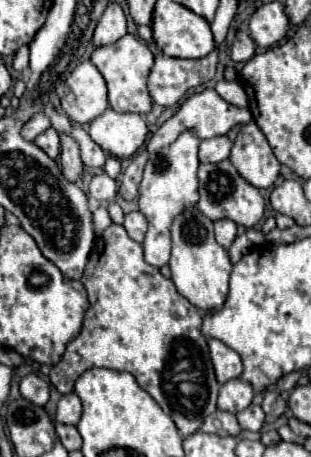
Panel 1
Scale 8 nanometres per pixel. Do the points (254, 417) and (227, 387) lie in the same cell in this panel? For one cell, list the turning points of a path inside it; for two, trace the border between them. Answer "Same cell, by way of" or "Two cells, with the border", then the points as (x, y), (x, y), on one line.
Two cells, with the border (236, 415), (236, 412), (241, 412), (242, 410), (245, 410), (246, 408), (248, 408), (248, 406), (250, 406), (251, 403), (253, 403)

